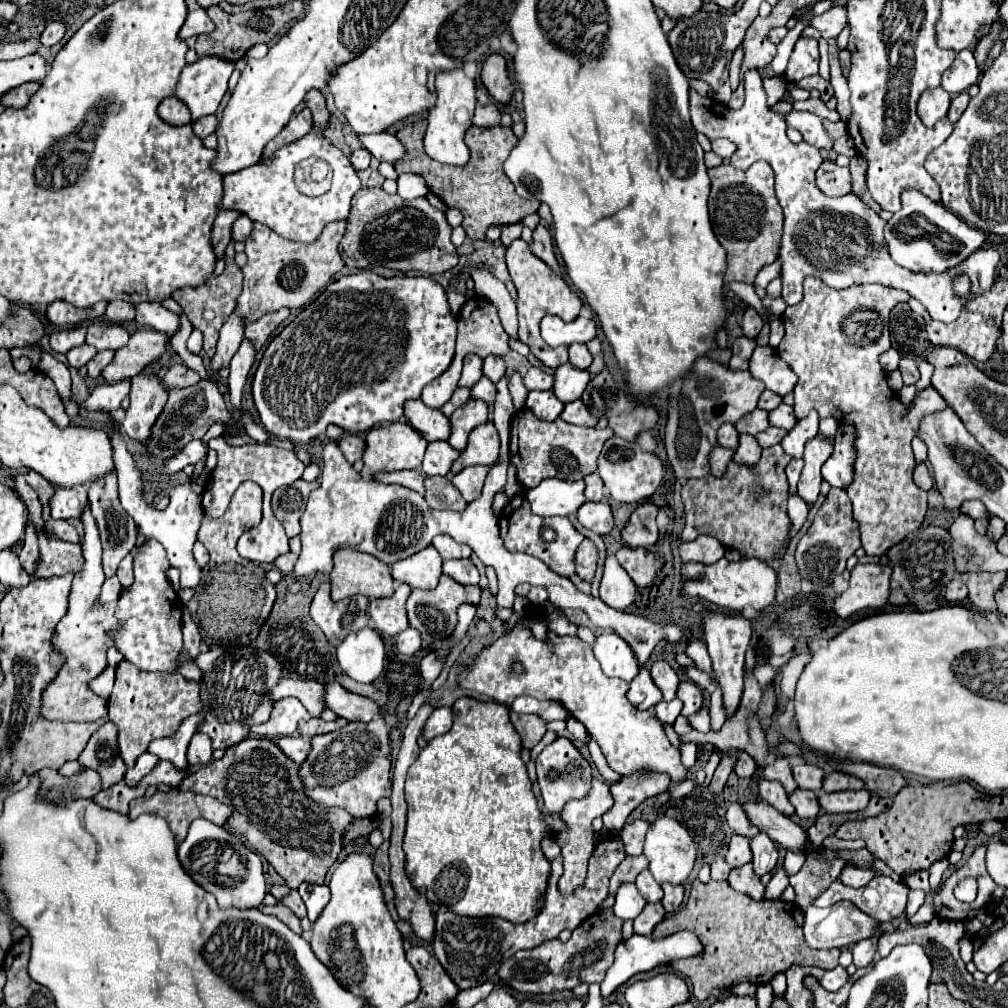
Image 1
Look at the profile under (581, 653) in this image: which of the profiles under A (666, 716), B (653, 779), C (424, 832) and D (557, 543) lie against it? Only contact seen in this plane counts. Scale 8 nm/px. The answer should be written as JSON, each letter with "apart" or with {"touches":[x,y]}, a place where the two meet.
{"A":{"touches":[656,716]},"B":{"touches":[651,770]},"C":{"touches":[498,703]},"D":"apart"}

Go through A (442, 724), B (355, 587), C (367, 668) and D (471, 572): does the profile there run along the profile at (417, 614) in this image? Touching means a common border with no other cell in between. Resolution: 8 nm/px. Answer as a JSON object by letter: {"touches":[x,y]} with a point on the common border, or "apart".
{"A":"apart","B":"apart","C":"apart","D":{"touches":[457,581]}}

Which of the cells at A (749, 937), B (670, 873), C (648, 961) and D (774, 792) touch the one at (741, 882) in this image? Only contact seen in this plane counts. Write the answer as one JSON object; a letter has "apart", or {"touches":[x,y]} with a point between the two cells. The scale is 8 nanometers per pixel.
{"A":{"touches":[742,892]},"B":"apart","C":"apart","D":"apart"}

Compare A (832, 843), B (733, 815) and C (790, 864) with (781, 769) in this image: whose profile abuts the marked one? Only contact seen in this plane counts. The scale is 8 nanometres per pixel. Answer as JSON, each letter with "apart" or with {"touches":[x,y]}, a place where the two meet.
{"A":"apart","B":"apart","C":"apart"}

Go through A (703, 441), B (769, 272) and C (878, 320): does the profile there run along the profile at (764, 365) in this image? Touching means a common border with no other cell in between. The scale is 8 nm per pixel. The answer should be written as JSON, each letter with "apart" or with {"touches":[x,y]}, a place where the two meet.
{"A":{"touches":[757,378]},"B":"apart","C":{"touches":[789,368]}}

